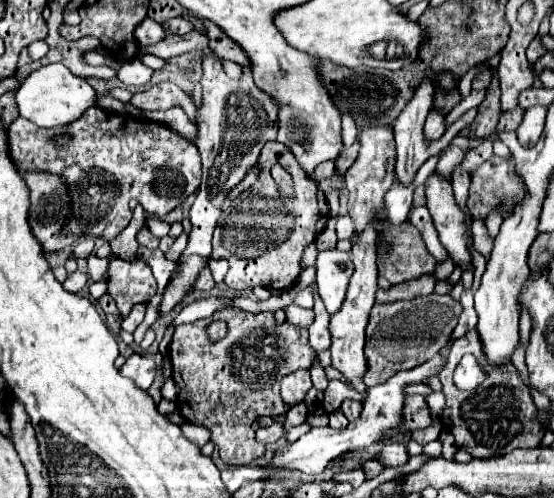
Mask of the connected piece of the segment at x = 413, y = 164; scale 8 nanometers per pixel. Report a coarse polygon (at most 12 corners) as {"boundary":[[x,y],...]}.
{"boundary":[[434,70],[394,120],[396,178],[408,186],[418,168],[456,136],[426,144],[422,126],[434,104]]}

